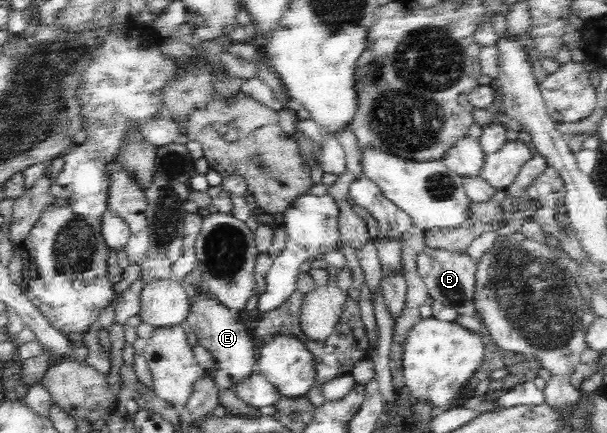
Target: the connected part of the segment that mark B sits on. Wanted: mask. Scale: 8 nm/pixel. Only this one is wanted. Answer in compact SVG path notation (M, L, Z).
M425 247L417 256L417 273L423 280L432 301L438 301L455 310L458 315L479 316L475 307L477 290L477 264L468 254L451 253L441 249Z

